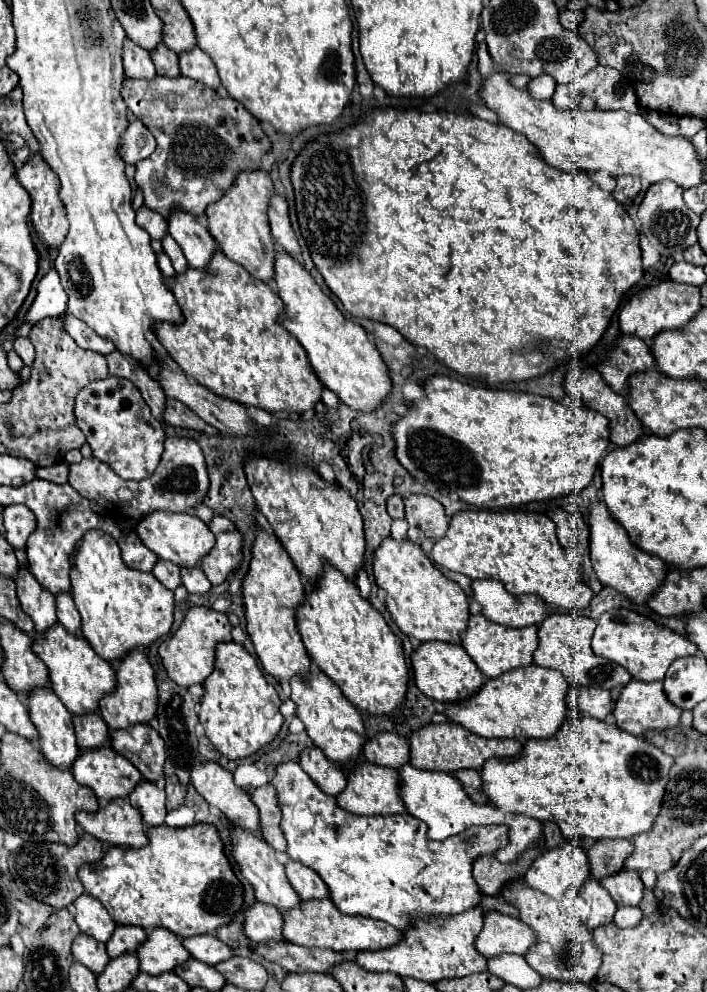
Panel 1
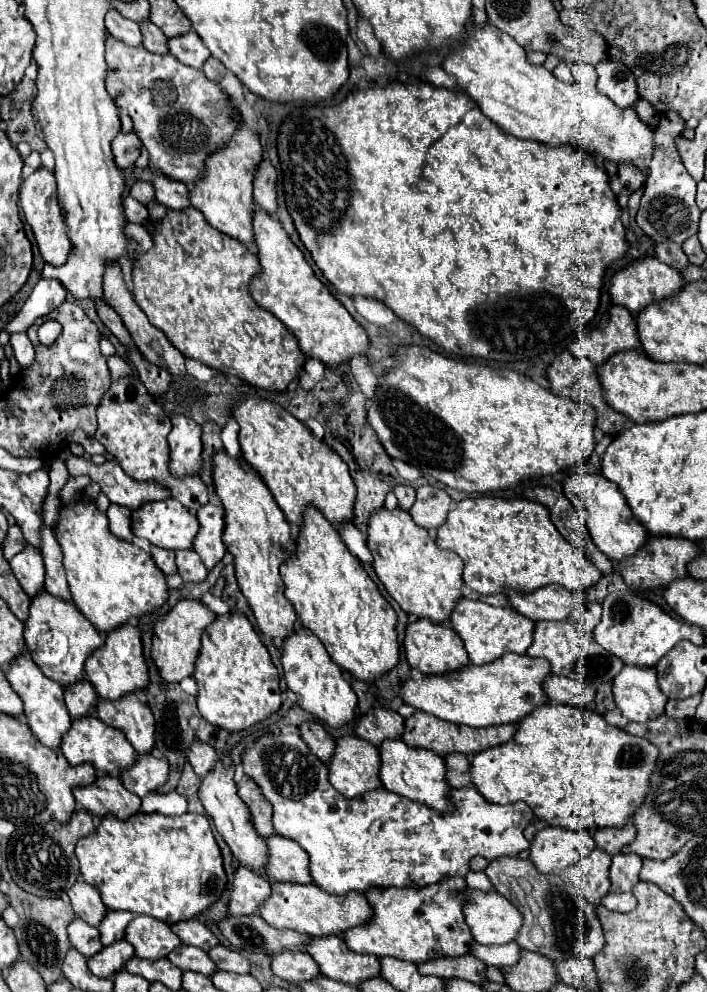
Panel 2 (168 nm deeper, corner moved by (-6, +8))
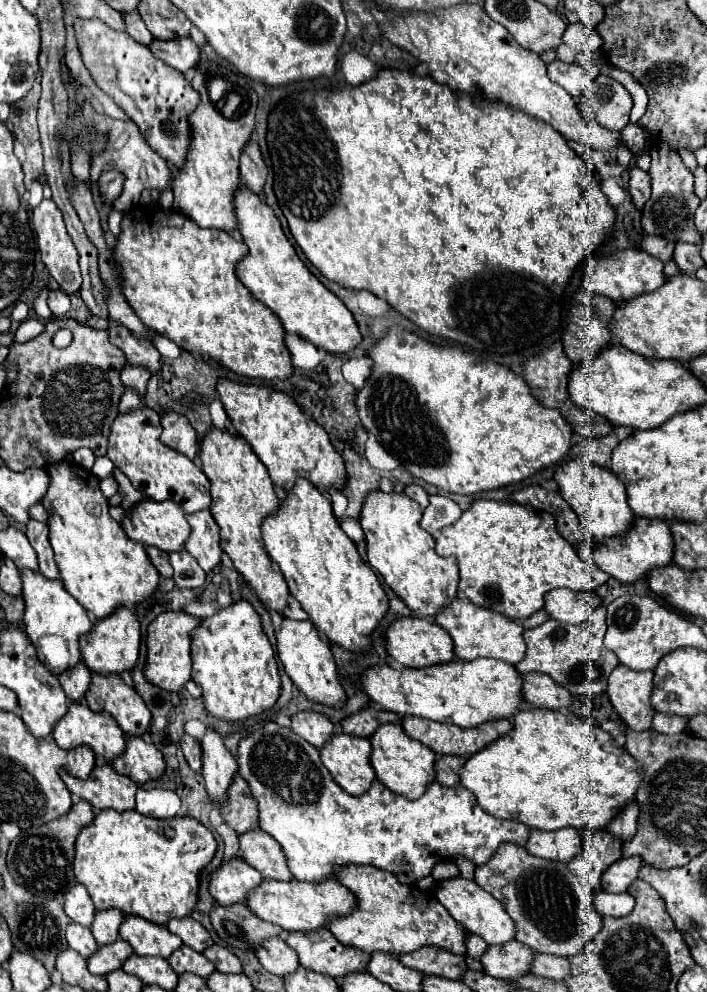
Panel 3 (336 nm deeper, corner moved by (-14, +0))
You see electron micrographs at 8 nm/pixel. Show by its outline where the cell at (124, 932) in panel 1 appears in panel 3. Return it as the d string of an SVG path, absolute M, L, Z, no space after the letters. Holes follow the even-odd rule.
M110 908L108 912L100 910L96 912L94 916L94 924L92 924L92 934L98 942L98 946L104 946L104 944L112 944L112 940L118 940L118 928L124 920L124 914L116 908Z

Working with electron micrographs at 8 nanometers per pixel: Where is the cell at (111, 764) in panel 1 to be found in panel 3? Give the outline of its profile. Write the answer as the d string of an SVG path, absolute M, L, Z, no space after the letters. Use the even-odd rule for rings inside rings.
M84 702L70 704L68 712L54 724L52 738L62 750L86 744L94 750L96 756L104 756L108 762L112 762L112 758L116 758L124 752L124 732L116 724L116 720L112 716L108 716L108 712L92 712Z

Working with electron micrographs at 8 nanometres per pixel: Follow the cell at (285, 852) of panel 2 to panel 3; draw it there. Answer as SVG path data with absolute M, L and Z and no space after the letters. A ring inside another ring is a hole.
M248 830L240 834L238 840L240 840L240 856L258 872L262 872L264 878L270 878L270 880L294 878L292 872L288 870L280 844L276 844L276 840L272 840L266 832Z

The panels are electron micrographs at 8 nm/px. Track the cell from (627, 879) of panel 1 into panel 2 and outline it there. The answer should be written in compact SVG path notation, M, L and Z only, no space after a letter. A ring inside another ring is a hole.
M616 854L612 856L610 866L610 882L614 892L632 892L632 888L640 882L642 858L636 854Z

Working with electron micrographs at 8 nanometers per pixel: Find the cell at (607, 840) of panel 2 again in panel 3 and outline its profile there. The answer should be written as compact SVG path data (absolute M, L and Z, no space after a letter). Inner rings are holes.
M632 802L628 804L628 808L624 808L624 812L620 812L620 816L616 816L616 820L612 820L612 824L608 824L606 830L626 842L636 834L636 818L638 818L638 804Z

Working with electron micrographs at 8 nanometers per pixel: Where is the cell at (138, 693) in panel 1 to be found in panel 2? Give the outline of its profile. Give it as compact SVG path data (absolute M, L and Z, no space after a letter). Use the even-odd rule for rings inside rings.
M124 624L116 632L108 632L104 646L88 658L86 680L96 688L96 694L102 700L110 700L110 702L120 700L126 694L132 694L136 690L144 690L150 684L150 674L148 674L148 666L144 660L142 640L140 640L140 632L136 626Z

